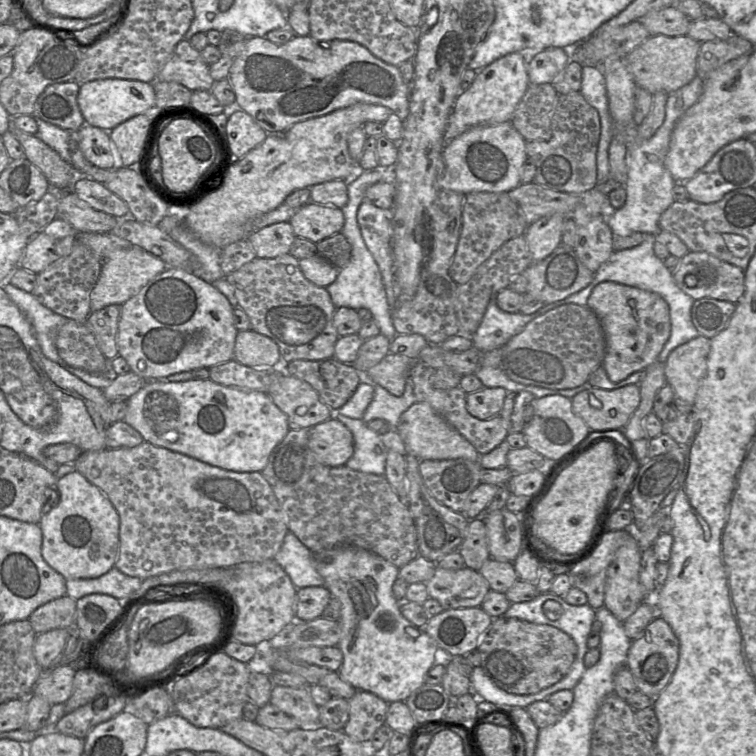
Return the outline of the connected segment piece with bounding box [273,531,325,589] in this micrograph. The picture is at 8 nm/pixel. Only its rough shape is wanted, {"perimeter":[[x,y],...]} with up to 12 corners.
{"perimeter":[[288,531],[273,559],[297,589],[325,585],[316,555]]}

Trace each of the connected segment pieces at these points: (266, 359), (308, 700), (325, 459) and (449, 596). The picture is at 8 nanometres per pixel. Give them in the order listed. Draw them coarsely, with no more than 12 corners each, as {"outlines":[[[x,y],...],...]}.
{"outlines":[[[252,329],[238,331],[233,359],[281,367],[278,345]],[[274,685],[269,703],[300,727],[318,725],[308,686]],[[333,416],[309,429],[321,464],[344,466],[354,437]],[[436,566],[425,583],[444,610],[481,607],[490,591],[468,567]]]}

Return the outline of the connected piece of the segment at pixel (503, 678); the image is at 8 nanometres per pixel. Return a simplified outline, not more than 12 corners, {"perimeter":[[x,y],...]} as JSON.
{"perimeter":[[505,616],[477,650],[485,675],[514,695],[567,675],[576,643]]}

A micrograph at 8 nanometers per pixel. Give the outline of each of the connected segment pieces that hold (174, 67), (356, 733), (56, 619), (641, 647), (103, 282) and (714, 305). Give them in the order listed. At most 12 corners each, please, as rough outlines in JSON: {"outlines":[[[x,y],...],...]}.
{"outlines":[[[182,39],[156,80],[174,81],[191,91],[211,91],[209,66]],[[363,690],[348,703],[343,731],[368,744],[388,703]],[[67,595],[29,617],[36,634],[70,629],[76,601]],[[656,616],[632,640],[627,667],[656,698],[679,660],[679,640]],[[131,246],[111,252],[91,312],[122,305],[168,266]],[[695,300],[691,320],[711,339],[728,324],[735,304]]]}

